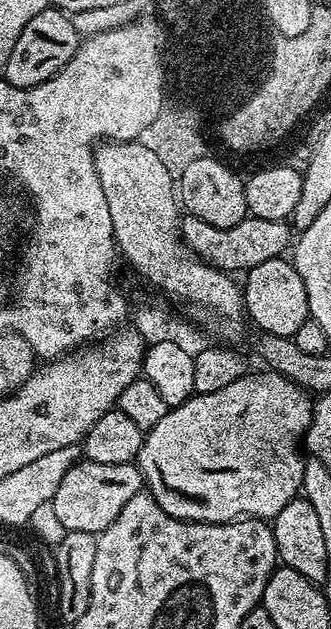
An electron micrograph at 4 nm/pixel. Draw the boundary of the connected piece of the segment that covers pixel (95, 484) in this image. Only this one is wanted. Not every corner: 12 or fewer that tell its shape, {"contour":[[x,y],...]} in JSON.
{"contour":[[82,459],[52,504],[66,532],[100,534],[142,488],[136,463]]}

